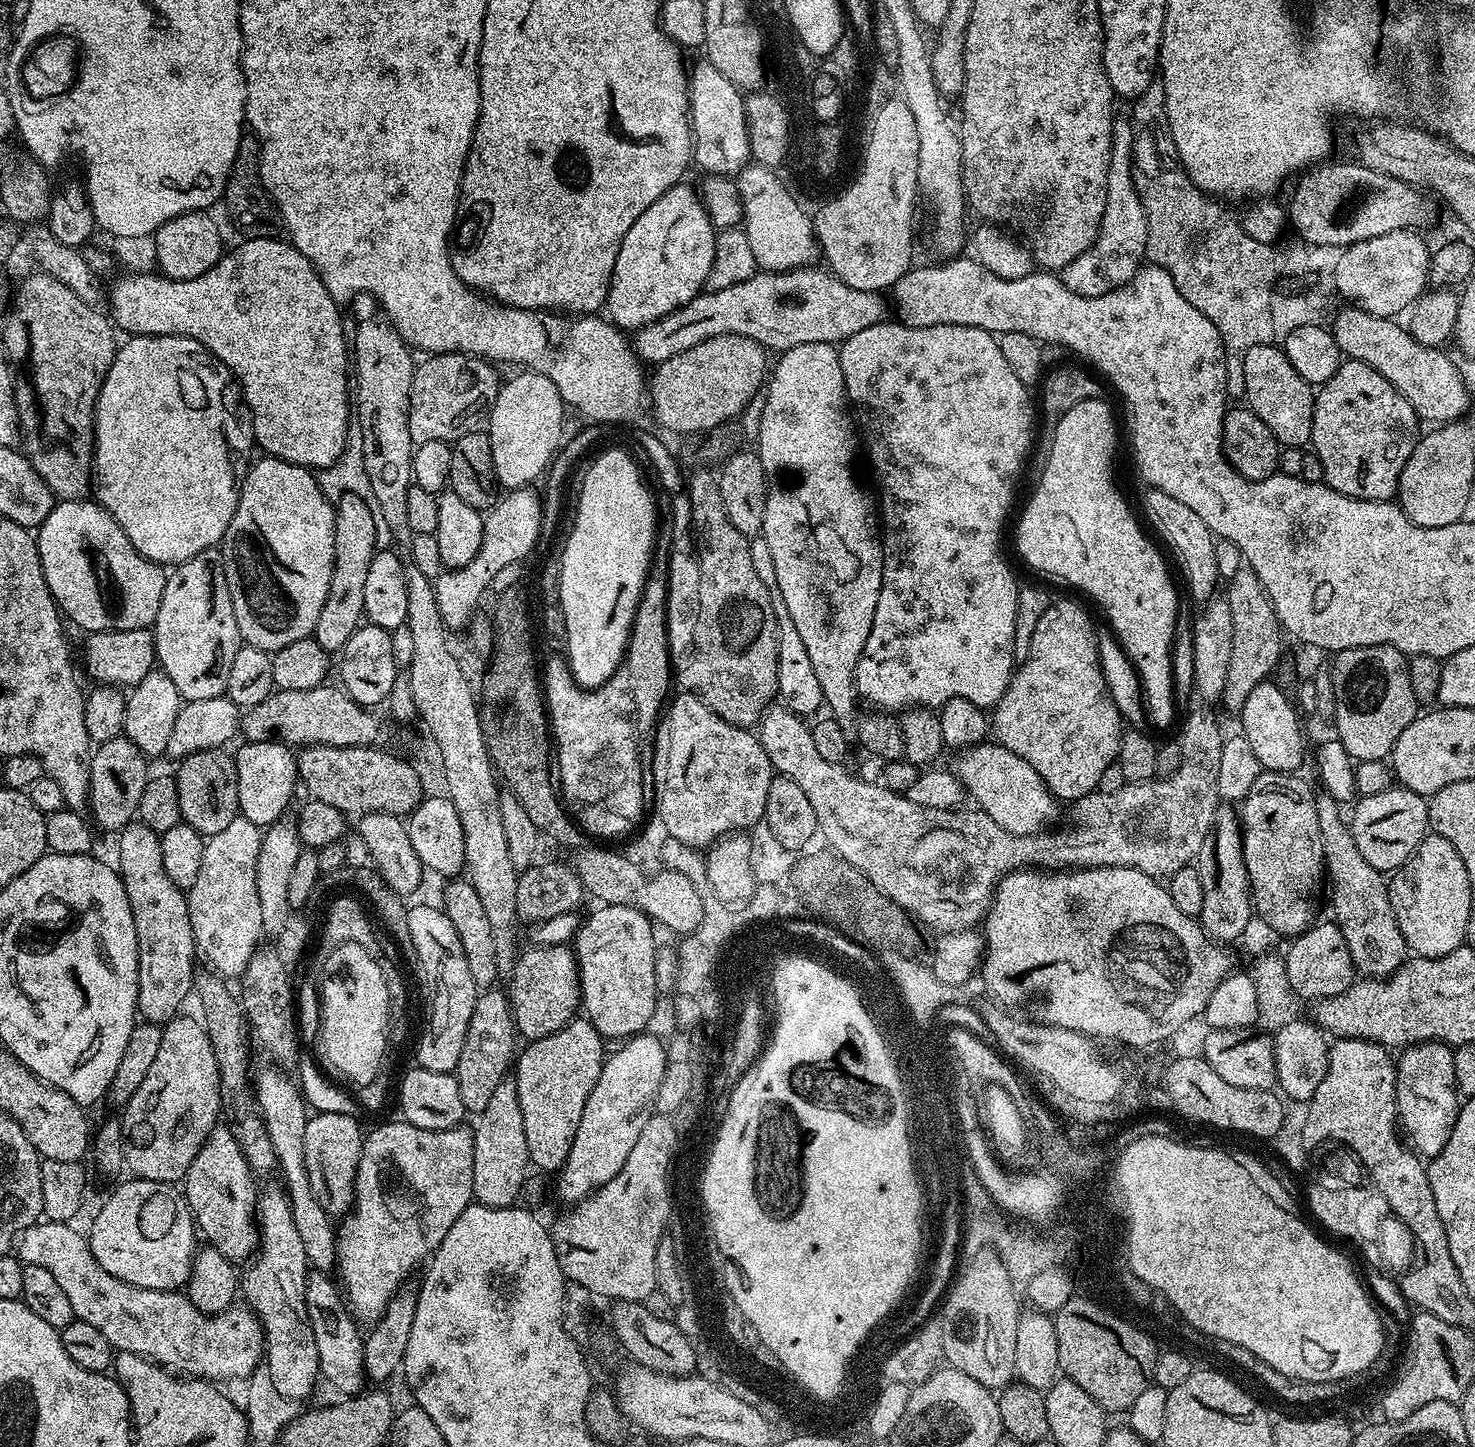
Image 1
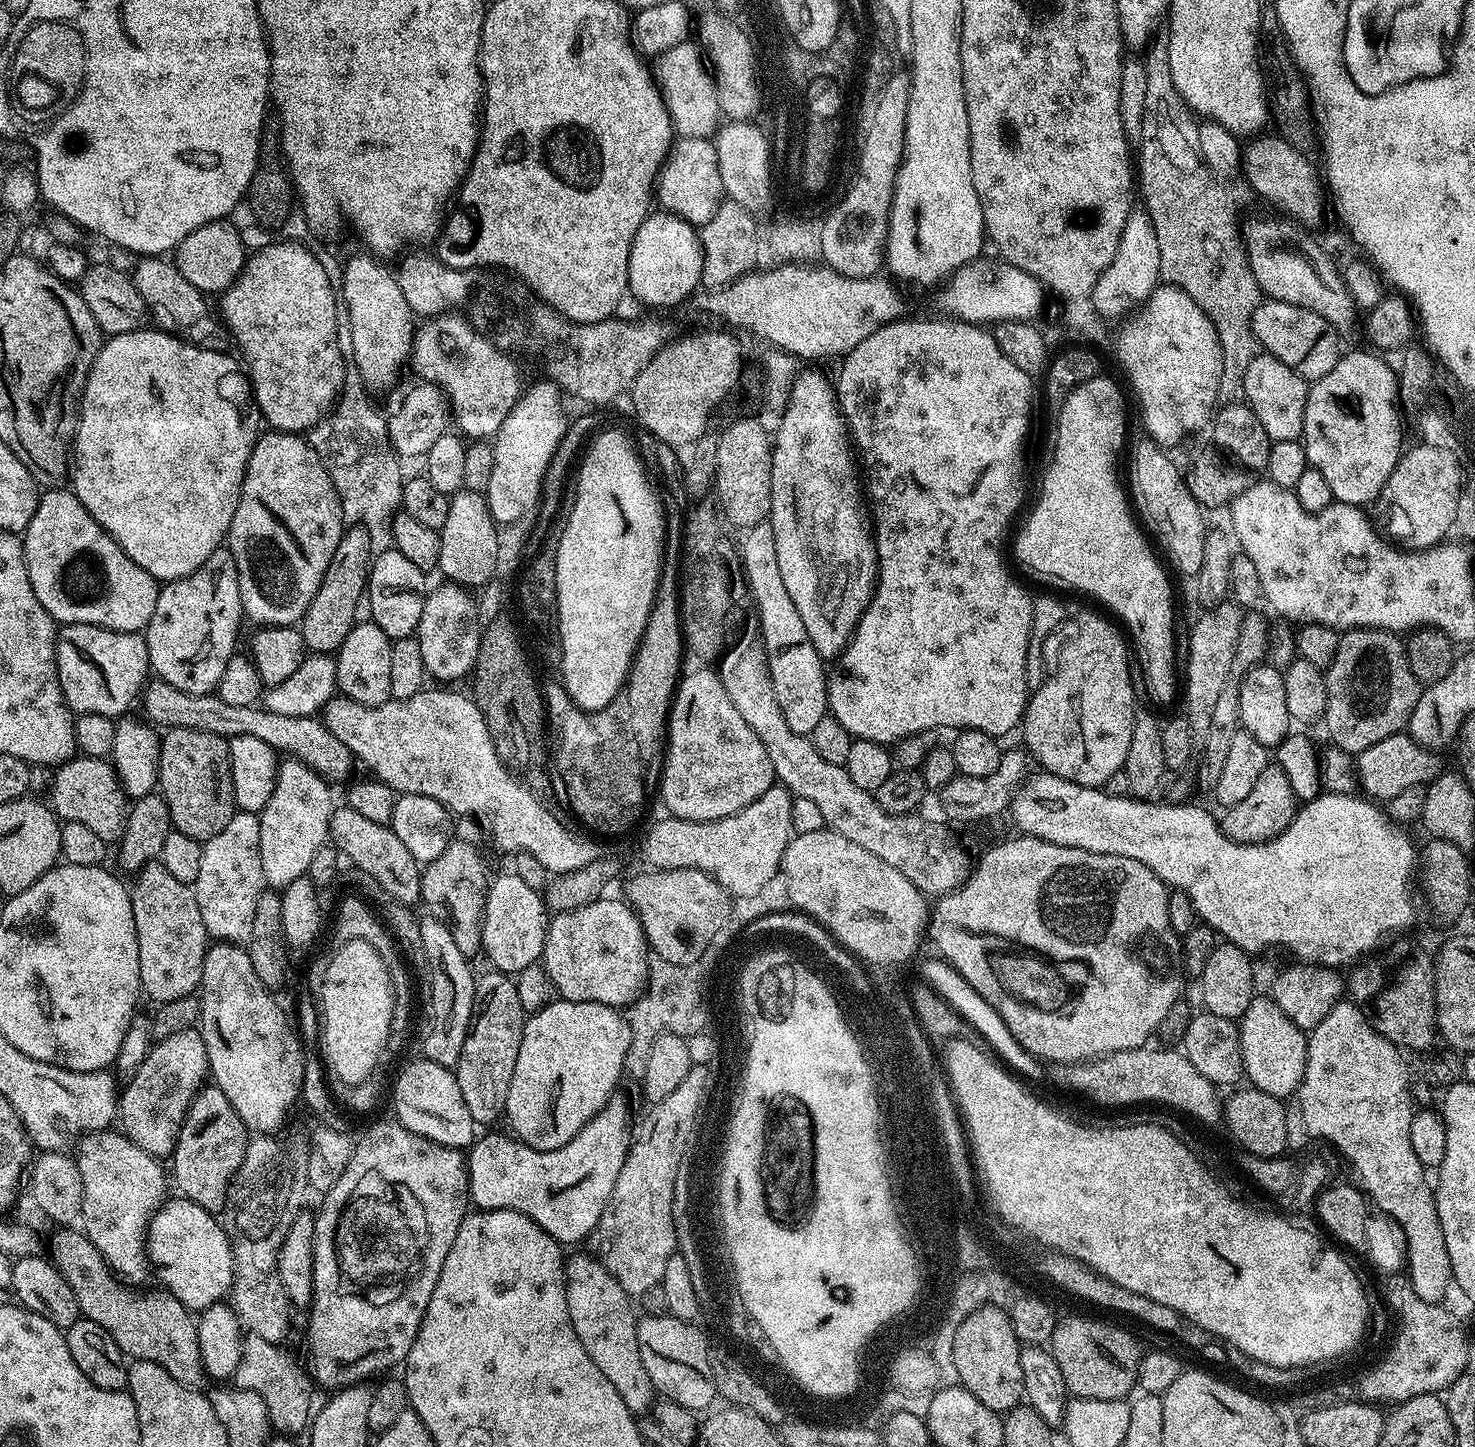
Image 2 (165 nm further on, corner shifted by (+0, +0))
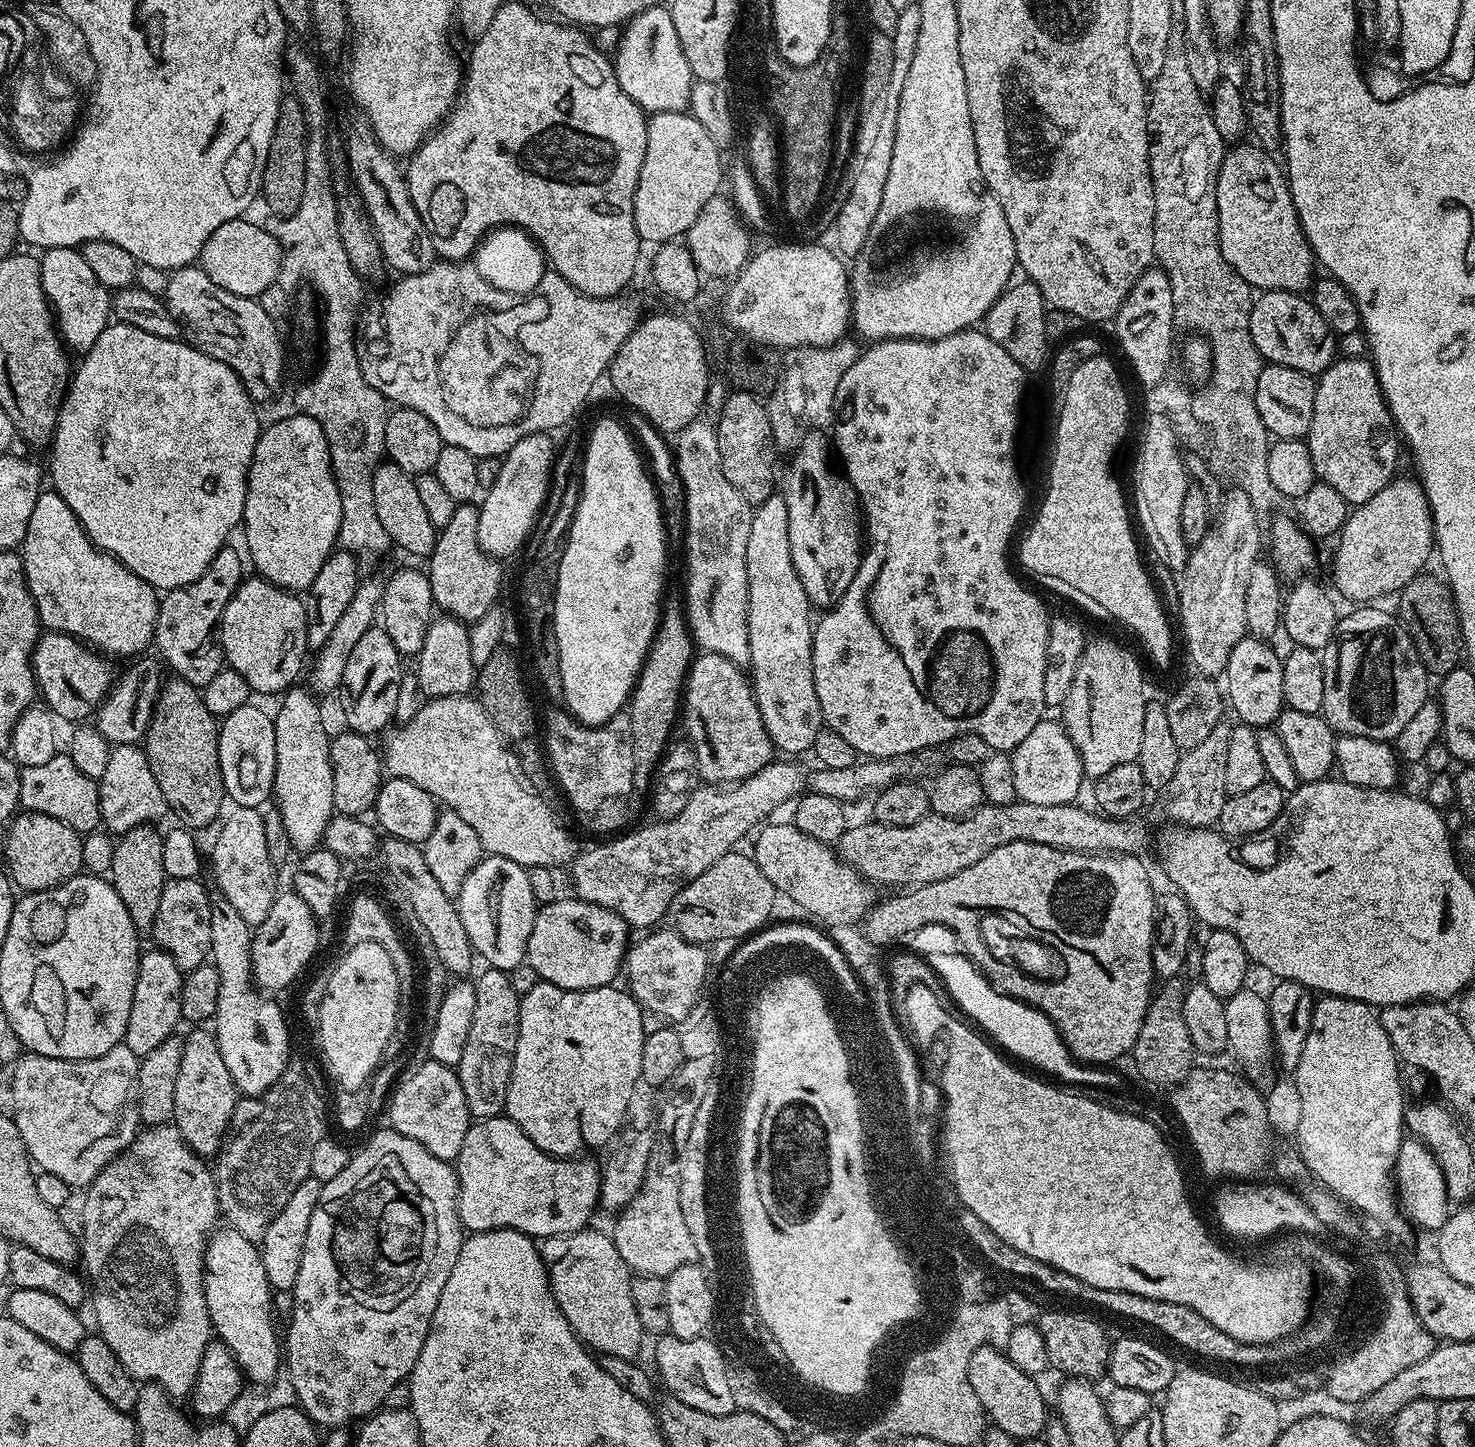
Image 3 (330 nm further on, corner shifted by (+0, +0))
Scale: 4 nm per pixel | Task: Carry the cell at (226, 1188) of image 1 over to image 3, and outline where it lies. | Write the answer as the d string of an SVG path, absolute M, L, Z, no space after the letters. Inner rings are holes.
M193 1027L192 1033L182 1040L182 1066L178 1066L178 1082L174 1082L174 1126L197 1156L212 1158L232 1127L238 1093L230 1070L226 1070L226 1062L222 1062L222 1054L218 1054L215 1035L206 1029Z

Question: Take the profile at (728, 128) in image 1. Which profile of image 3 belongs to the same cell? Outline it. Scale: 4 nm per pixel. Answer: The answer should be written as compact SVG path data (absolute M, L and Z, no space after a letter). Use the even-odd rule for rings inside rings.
M667 7L648 8L628 21L620 38L620 46L614 53L614 67L624 93L637 106L643 108L645 113L683 112L689 107L694 77L690 70L690 62L686 62L686 54L682 54L681 43L678 42L678 34L674 30L672 13Z

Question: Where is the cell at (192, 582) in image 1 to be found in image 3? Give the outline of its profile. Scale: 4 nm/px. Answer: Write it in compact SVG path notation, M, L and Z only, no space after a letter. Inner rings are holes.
M225 546L218 550L214 562L210 562L208 569L194 582L171 589L165 595L168 597L160 600L160 609L156 615L154 648L160 651L159 659L167 667L169 664L179 679L197 686L210 682L210 678L214 678L214 674L218 674L222 667L218 643L220 616L245 575L244 564L240 561L241 549L232 547Z

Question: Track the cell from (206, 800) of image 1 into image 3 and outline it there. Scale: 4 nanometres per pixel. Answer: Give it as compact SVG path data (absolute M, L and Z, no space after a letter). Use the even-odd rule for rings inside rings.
M179 678L171 679L163 681L152 720L142 736L142 747L154 773L154 782L158 782L158 790L162 790L169 809L176 811L180 819L177 821L183 827L197 830L207 824L215 825L225 811L226 793L218 758L220 730L217 717L206 710L201 689Z

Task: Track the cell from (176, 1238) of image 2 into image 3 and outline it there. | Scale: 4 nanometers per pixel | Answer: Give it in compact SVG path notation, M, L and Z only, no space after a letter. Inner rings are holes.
M220 1226L209 1235L208 1249L204 1252L204 1293L206 1310L212 1319L215 1335L224 1341L224 1345L234 1354L245 1381L256 1386L266 1386L279 1373L278 1364L282 1362L280 1340L275 1334L276 1324L272 1321L272 1296L274 1289L269 1286L266 1270L262 1270L262 1258L259 1247L253 1241L242 1238L238 1230Z

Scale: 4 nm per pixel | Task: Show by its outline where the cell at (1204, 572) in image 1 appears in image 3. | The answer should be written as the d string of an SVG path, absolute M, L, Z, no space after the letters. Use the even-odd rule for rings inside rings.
M1154 412L1148 418L1140 436L1140 445L1136 448L1136 461L1132 464L1136 471L1136 489L1130 492L1134 520L1142 533L1143 543L1148 543L1153 554L1160 559L1157 561L1163 567L1180 570L1190 553L1190 546L1182 538L1182 502L1187 499L1187 470L1184 460L1179 457L1179 446L1174 444L1175 432L1170 420Z

